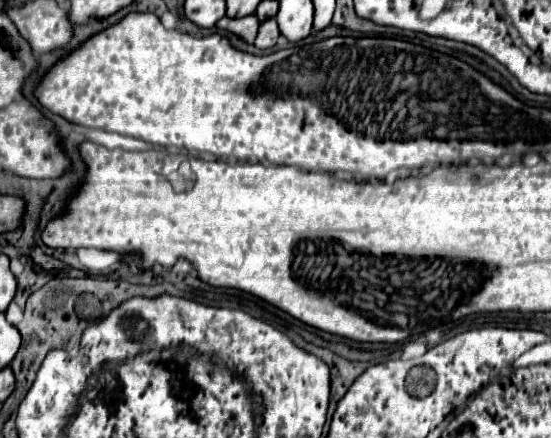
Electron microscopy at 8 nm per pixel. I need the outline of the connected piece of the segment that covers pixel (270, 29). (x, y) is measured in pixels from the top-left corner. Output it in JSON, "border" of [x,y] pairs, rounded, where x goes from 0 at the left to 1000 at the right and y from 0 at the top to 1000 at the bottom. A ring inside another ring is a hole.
{"border":[[[483,43],[472,53],[472,66],[468,66],[468,80],[465,80],[465,94],[461,103],[472,107],[472,112],[486,112],[494,103],[501,103],[501,89],[508,80],[508,66],[505,66],[505,53],[501,43]]]}

